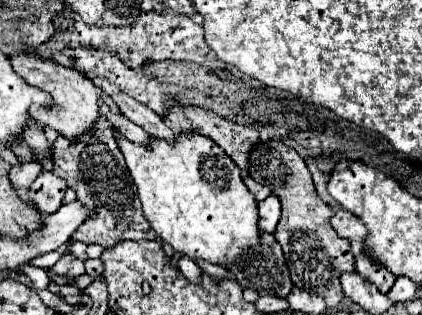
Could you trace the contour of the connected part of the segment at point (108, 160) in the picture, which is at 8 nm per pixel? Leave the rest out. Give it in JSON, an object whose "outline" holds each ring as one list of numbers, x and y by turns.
{"outline":[[100,116,90,130,82,132,74,140,68,140,66,136,60,134,54,142,52,154,54,154,56,176,64,178,66,184,76,190,78,200,92,210,92,216,84,224,80,224,80,228,72,234,72,240,80,240,86,244,100,244,102,248,112,248,120,240,156,238,152,226,148,226,148,220,144,218,132,176,116,144,114,128,104,116]]}

